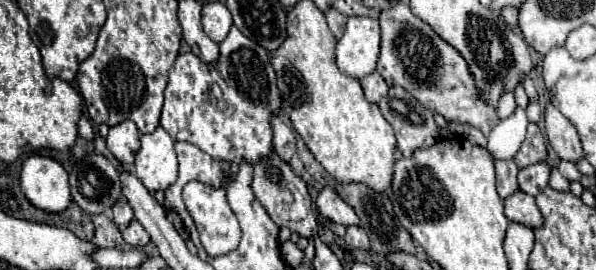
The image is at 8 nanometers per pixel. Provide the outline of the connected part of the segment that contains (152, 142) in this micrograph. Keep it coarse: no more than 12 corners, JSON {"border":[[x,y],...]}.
{"border":[[142,135],[134,175],[150,193],[178,177],[172,137]]}

